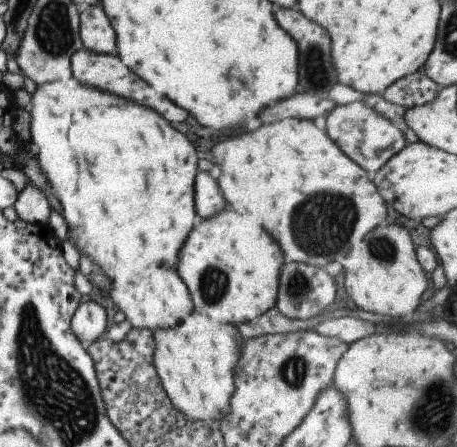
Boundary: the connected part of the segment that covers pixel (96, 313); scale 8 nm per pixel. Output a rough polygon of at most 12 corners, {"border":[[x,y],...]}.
{"border":[[92,300],[80,302],[70,320],[78,342],[100,340],[104,309]]}

